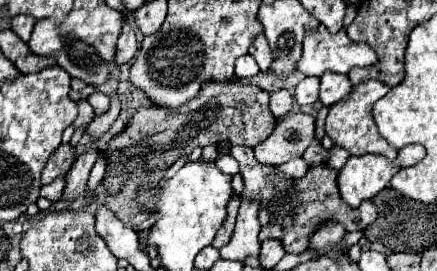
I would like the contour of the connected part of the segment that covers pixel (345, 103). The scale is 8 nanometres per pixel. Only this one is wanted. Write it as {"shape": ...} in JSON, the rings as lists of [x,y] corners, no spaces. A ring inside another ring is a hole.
{"shape":[[[368,80],[364,84],[358,84],[352,88],[350,96],[338,104],[334,104],[326,116],[326,136],[334,142],[334,146],[340,146],[350,152],[350,156],[362,156],[362,154],[382,154],[386,158],[396,158],[396,148],[390,146],[378,132],[376,122],[372,118],[372,106],[376,100],[380,100],[390,88],[378,80]]]}

